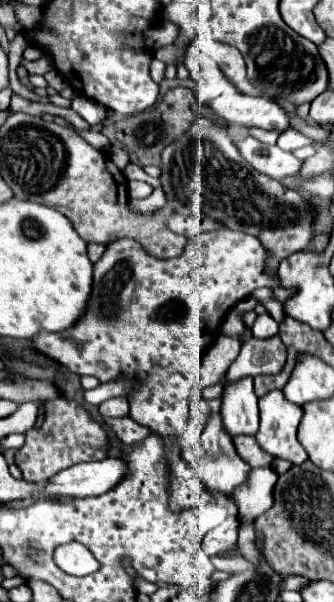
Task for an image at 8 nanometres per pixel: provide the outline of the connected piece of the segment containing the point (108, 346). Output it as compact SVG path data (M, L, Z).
M223 228L223 232L203 232L187 244L179 258L165 260L149 254L137 240L115 240L95 262L91 304L87 306L87 316L83 316L83 322L71 328L71 332L35 336L33 344L39 352L81 376L91 374L101 382L115 380L123 374L143 378L143 384L131 394L129 416L139 424L151 426L155 434L175 440L175 436L183 432L187 424L187 396L199 382L203 322L223 322L229 310L243 298L249 298L257 288L279 288L279 274L267 266L267 260L269 250L259 242L259 238L229 228Z

